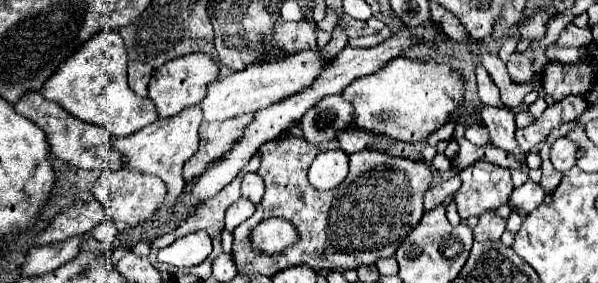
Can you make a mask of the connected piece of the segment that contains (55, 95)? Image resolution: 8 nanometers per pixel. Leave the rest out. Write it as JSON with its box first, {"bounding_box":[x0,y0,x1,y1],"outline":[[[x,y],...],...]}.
{"bounding_box":[41,30,159,138],"outline":[[[103,30],[61,64],[53,78],[49,78],[49,82],[43,86],[41,94],[45,100],[63,106],[63,110],[67,110],[71,116],[109,130],[113,138],[129,136],[147,124],[157,122],[159,116],[151,98],[137,96],[127,86],[127,60],[129,56],[119,32]]]}

